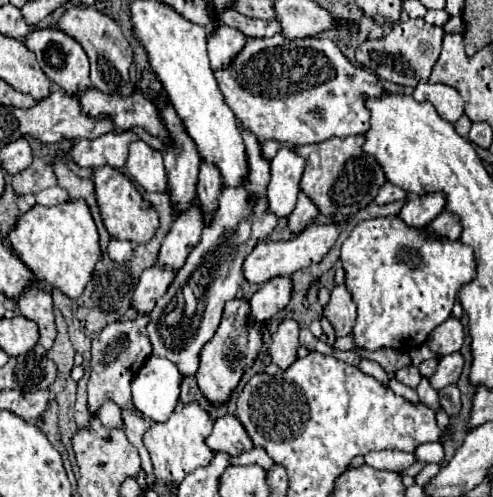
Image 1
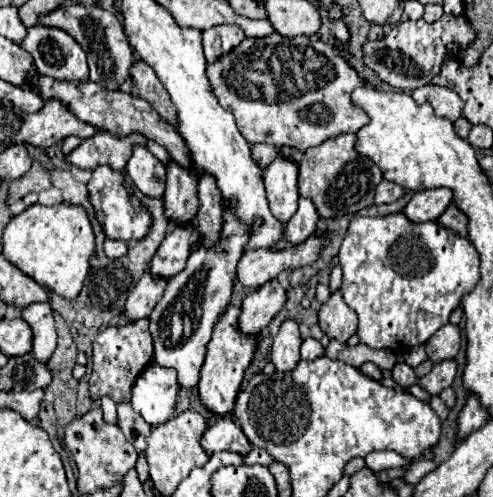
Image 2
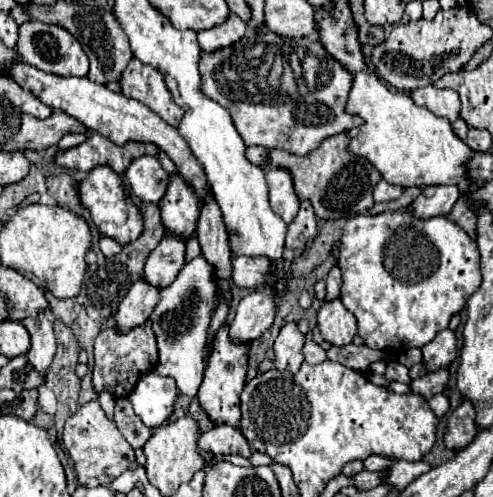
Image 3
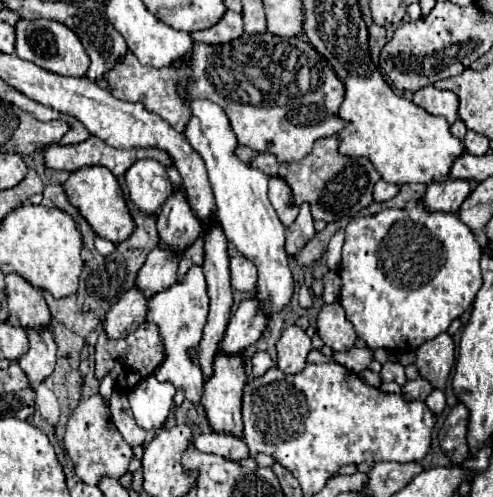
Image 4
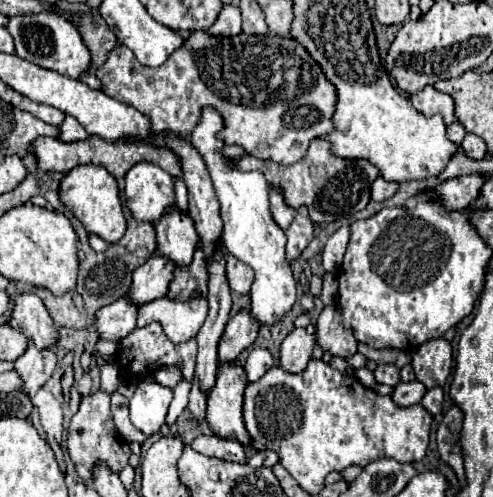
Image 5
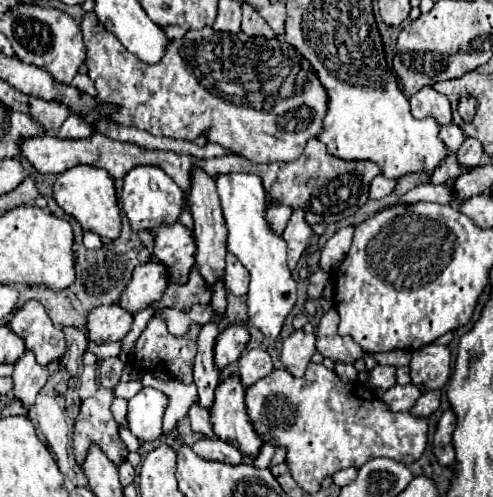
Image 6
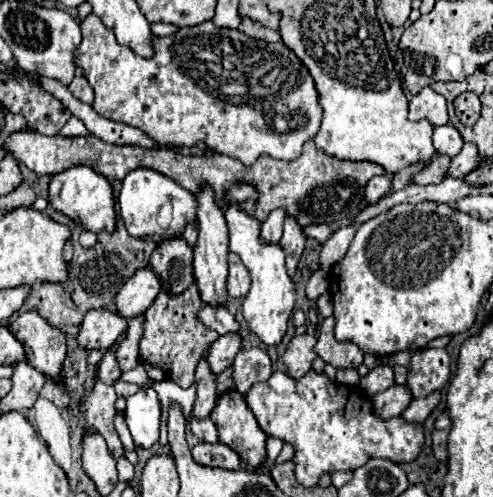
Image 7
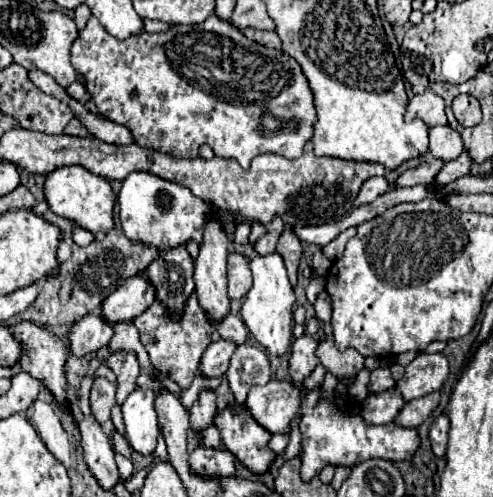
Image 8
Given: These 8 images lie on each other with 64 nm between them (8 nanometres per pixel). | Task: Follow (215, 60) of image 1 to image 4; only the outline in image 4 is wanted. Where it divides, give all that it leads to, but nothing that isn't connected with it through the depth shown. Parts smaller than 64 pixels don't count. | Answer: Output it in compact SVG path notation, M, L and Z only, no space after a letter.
M226 10L216 26L200 30L200 32L192 32L190 35L192 40L198 40L198 42L222 44L222 42L230 42L238 38L240 34L242 34L242 16L238 12Z

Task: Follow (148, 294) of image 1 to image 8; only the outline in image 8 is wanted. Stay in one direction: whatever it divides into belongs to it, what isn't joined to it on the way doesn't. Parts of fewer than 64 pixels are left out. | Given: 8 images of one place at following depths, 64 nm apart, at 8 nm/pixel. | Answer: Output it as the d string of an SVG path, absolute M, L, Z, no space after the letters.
M88 314L70 328L68 350L76 358L84 358L86 354L94 354L98 348L106 346L112 334L112 324L106 324L98 314Z

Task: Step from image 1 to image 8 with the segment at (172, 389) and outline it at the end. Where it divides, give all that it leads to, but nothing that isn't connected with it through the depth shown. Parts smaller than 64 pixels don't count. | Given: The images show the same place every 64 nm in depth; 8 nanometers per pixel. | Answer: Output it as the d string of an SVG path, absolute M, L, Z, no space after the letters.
M136 388L122 404L122 416L126 424L126 440L130 448L142 456L148 456L156 448L160 428L154 410L154 390Z

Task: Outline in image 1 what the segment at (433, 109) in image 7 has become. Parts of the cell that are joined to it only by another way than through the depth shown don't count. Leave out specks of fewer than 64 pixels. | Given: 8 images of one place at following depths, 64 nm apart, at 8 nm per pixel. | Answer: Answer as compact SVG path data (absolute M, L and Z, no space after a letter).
M426 82L418 84L412 96L418 102L430 102L436 108L436 112L448 122L456 122L464 114L464 100L452 86Z

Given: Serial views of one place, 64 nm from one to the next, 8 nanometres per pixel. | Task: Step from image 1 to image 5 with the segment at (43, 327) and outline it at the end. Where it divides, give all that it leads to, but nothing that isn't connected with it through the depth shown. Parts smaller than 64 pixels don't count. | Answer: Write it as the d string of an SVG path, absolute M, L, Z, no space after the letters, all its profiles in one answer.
M28 346L28 350L14 362L14 370L22 378L22 392L28 398L34 398L34 394L48 382L56 368L56 354L54 350L38 350L36 346Z

